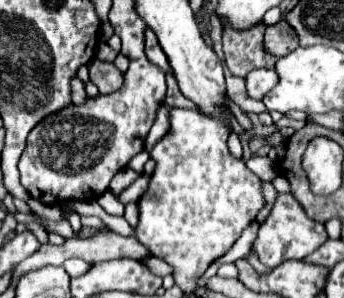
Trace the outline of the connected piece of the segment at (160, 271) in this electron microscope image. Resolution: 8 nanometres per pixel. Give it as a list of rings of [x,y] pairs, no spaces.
[[[143,256],[141,262],[143,262],[153,274],[157,274],[157,276],[167,276],[167,274],[171,274],[169,264],[165,264],[165,260],[161,260],[161,258],[157,258],[157,256]]]

